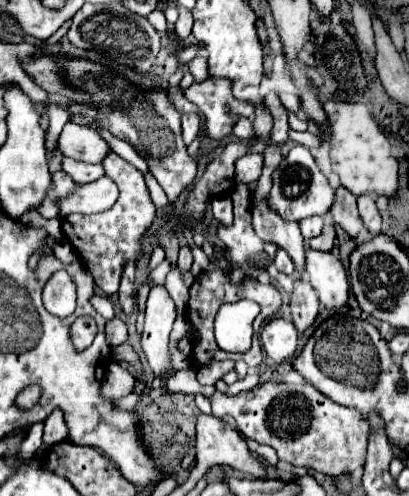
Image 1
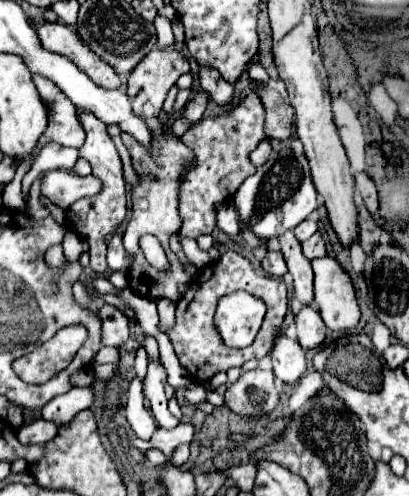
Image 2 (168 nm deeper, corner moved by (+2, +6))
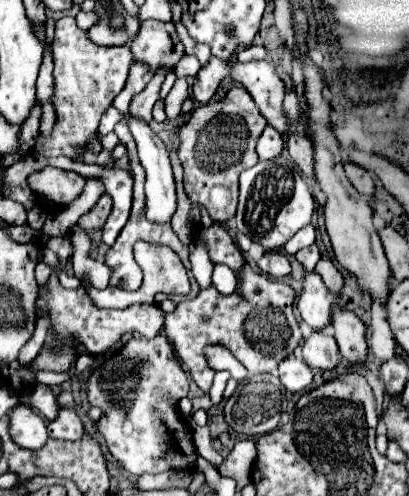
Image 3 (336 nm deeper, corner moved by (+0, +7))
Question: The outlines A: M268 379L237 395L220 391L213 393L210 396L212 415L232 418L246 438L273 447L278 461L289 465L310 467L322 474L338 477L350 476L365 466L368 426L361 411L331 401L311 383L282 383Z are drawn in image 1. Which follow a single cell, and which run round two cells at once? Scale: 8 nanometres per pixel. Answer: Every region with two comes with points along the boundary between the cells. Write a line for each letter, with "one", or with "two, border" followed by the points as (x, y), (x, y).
A: one

